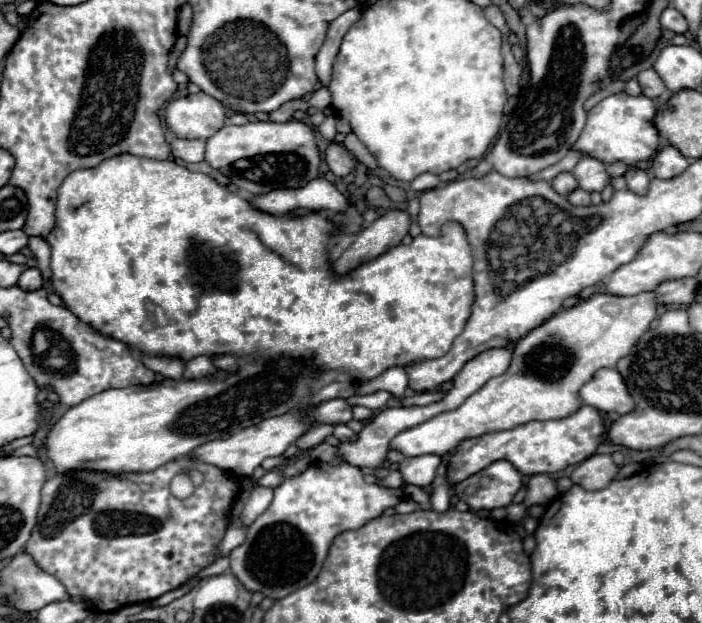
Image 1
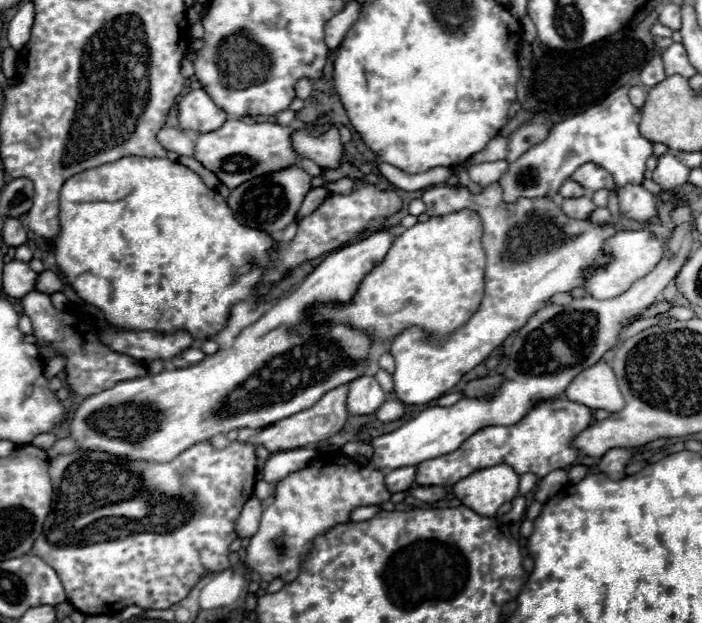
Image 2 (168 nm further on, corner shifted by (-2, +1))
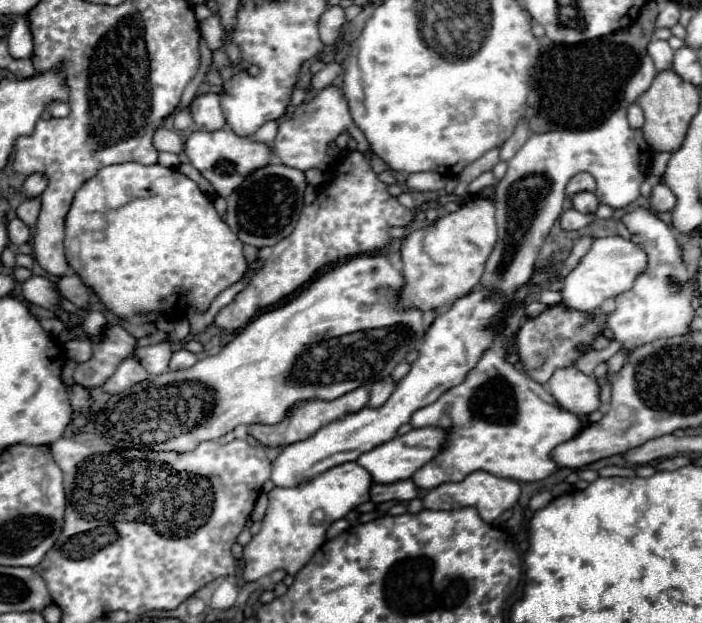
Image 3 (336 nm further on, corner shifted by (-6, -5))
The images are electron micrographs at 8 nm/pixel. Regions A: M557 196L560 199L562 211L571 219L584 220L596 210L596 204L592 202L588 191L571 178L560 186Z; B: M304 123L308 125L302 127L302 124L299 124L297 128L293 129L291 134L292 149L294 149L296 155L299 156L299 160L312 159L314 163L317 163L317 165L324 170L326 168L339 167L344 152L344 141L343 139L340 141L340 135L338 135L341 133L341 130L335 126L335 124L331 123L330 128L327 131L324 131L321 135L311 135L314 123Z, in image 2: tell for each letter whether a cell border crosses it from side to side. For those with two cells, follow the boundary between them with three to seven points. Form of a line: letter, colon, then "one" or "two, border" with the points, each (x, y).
A: two, border (587, 194), (573, 197), (560, 199)
B: one

